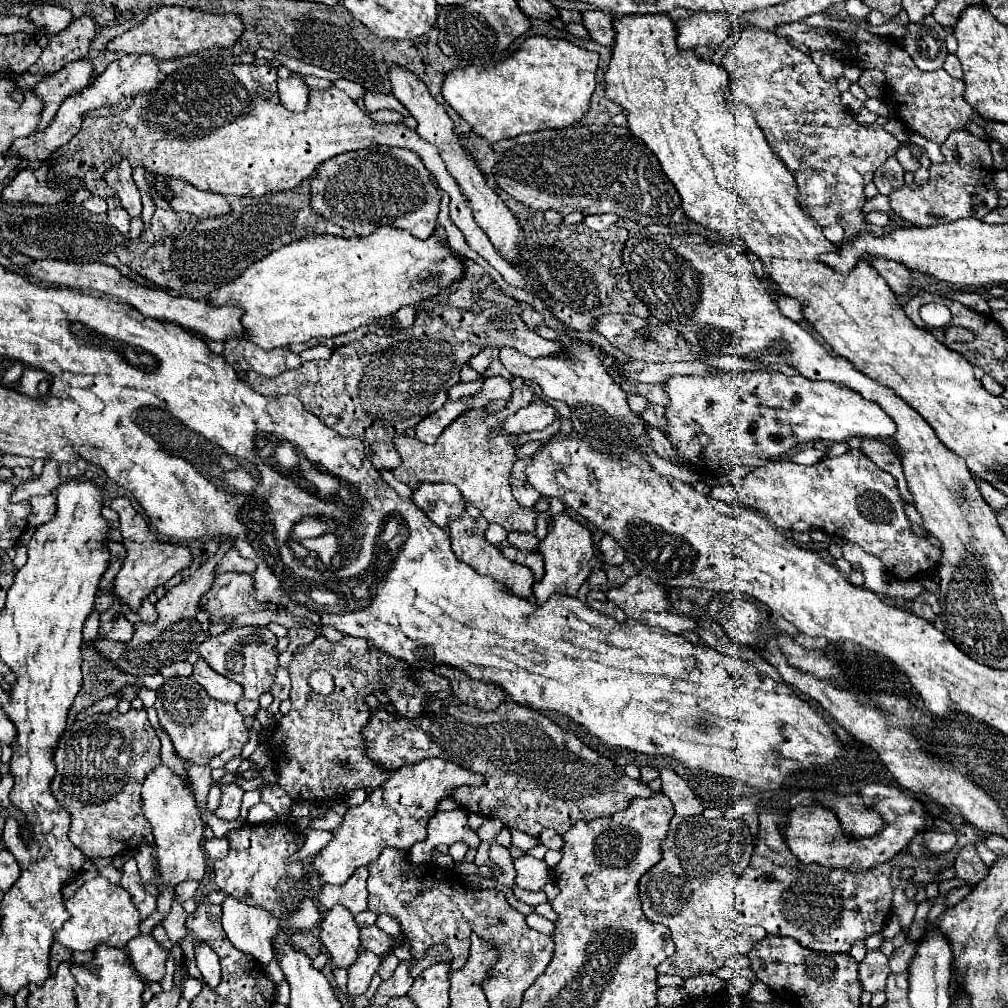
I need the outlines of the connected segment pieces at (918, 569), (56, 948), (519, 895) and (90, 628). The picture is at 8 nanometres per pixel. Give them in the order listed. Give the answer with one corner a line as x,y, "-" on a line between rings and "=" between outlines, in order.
859,449
841,457
823,457
815,465
769,461
739,479
737,487
739,503
759,511
779,529
789,531
795,521
805,521
831,537
853,541
879,557
893,579
911,581
917,575
933,573
941,561
941,549
911,531
895,477
879,469
=
53,943
53,949
51,949
51,971
55,973
59,963
69,961
69,957
71,957
71,951
67,951
61,943
=
514,885
513,892
515,897
529,906
536,907
537,905
547,901
547,896
543,891
529,891
519,888
517,885
=
93,610
85,622
83,629
83,641
94,641
98,637
99,612

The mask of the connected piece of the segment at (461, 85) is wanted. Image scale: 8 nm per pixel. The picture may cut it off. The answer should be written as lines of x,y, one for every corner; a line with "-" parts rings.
535,35
535,37
527,37
521,47
505,61
497,63
495,67
457,67
453,71
449,71
445,75
445,81
443,81
443,87
441,87
441,95
443,99
461,115
461,119
465,119
471,127
473,127
473,133
481,135
483,139
487,139
489,143
495,143
495,141
501,141
501,139
511,139
511,137
517,137
521,133
533,133
533,131
541,131
541,129
563,129
563,127
569,127
573,123
577,123
589,109
589,99
595,91
595,69
597,69
597,55
593,51
587,51
587,49
581,49
565,39
549,39
549,37
543,37
543,35

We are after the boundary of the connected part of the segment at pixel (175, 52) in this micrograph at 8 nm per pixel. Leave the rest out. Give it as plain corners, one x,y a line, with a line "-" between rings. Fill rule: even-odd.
161,7
151,13
139,27
115,37
107,43
109,51
133,53
133,55
155,55
155,59
179,59
211,47
231,47
243,33
243,23
237,15
213,15
187,7

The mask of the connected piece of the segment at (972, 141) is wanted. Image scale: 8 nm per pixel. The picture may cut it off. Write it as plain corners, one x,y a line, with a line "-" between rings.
955,131
947,137
947,141
941,146
944,156
942,163
932,164
933,177
927,183
927,187
917,185
903,185
901,189
893,191
889,195
891,209
911,225
937,225
937,223
949,223
963,217
975,217
983,219
987,211
997,207
999,191
993,183
993,157
987,141
981,141
973,137
969,131

